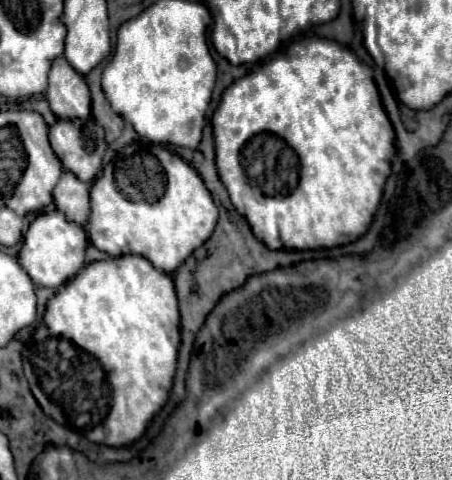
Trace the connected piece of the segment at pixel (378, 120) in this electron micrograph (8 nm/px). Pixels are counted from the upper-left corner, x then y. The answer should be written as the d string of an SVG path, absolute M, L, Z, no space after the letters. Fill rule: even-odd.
M301 37L293 40L286 46L286 50L282 54L276 54L272 60L268 60L260 70L252 72L252 74L246 74L244 78L232 82L224 94L222 94L222 102L218 106L218 110L214 112L212 116L212 126L214 126L214 138L216 138L216 167L220 180L224 182L228 194L230 194L230 200L236 208L236 212L243 214L249 226L256 238L262 240L270 250L280 250L282 248L286 250L317 250L317 249L330 249L334 246L342 246L342 244L348 244L348 242L354 242L358 240L362 234L366 234L372 218L374 218L374 212L378 210L378 204L380 204L380 198L382 198L382 188L384 188L384 182L386 178L390 176L390 162L392 162L392 156L396 152L394 148L394 128L382 108L382 102L380 102L380 94L378 94L378 88L374 84L374 78L372 78L372 70L368 66L364 66L346 46L334 42L334 40L328 40L328 38L321 37ZM261 132L268 132L276 134L280 138L284 138L296 154L300 158L300 182L296 190L286 198L286 196L266 196L260 188L249 184L244 168L240 163L240 151L244 144L250 140L255 134Z

